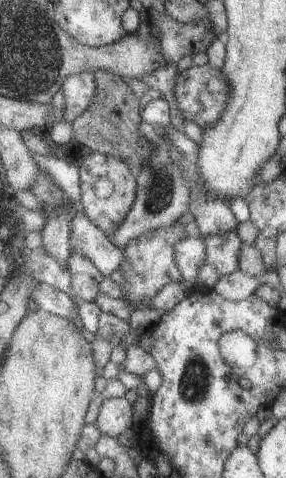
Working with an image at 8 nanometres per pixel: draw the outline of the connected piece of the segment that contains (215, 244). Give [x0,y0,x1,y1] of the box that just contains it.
[200,228,242,277]

